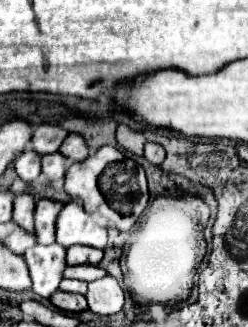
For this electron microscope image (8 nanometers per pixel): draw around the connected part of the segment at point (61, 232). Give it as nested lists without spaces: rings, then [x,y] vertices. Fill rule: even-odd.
[[[70,201],[56,221],[56,243],[64,247],[90,245],[104,249],[108,245],[108,229],[98,225],[92,213],[84,211],[78,201]]]

